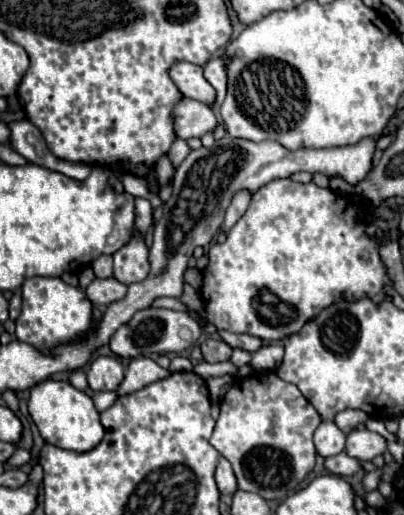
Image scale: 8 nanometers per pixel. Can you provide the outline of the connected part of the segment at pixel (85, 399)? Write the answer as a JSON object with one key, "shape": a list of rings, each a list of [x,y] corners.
{"shape":[[[45,380],[45,382],[39,382],[35,388],[31,388],[29,414],[37,424],[43,440],[47,444],[53,444],[65,450],[87,452],[95,448],[105,434],[93,400],[85,392],[79,392],[69,382],[63,382],[63,380]]]}

